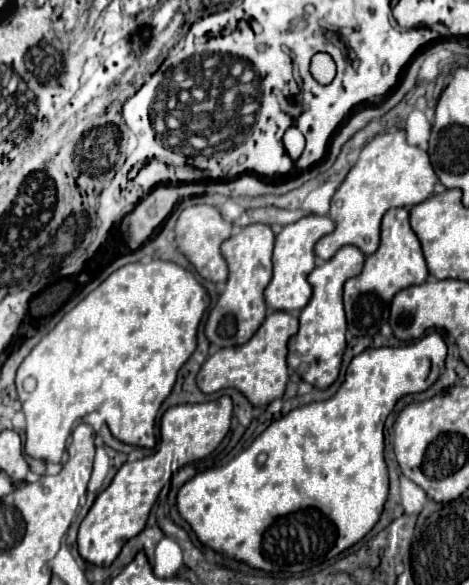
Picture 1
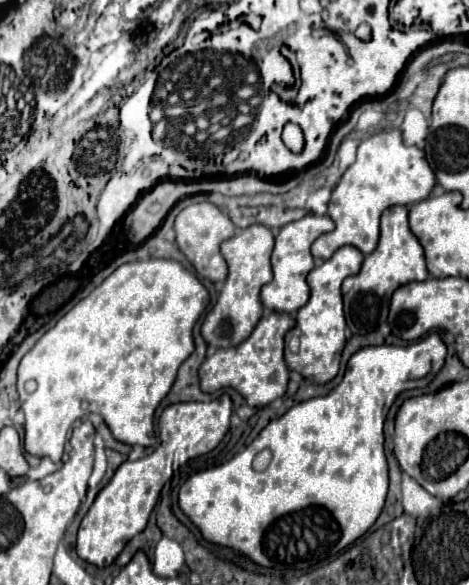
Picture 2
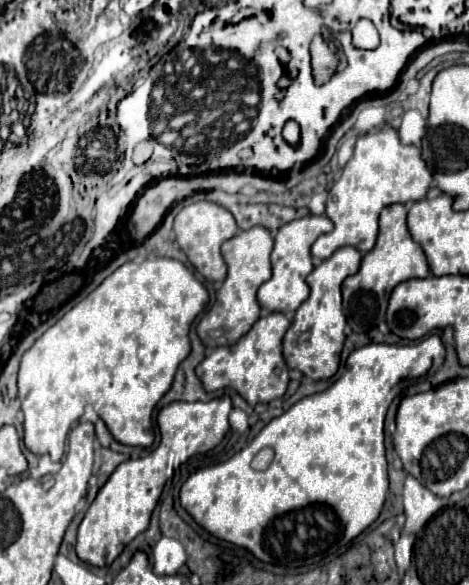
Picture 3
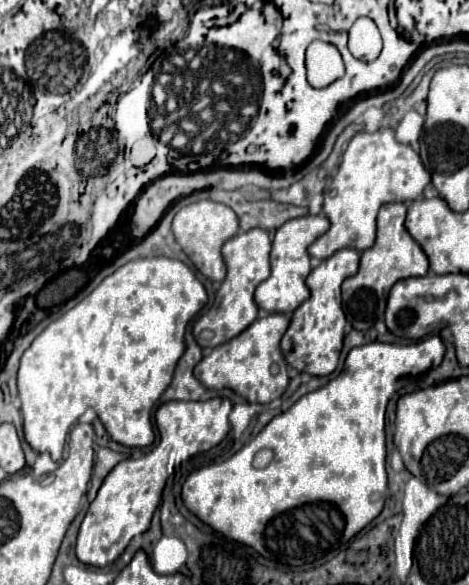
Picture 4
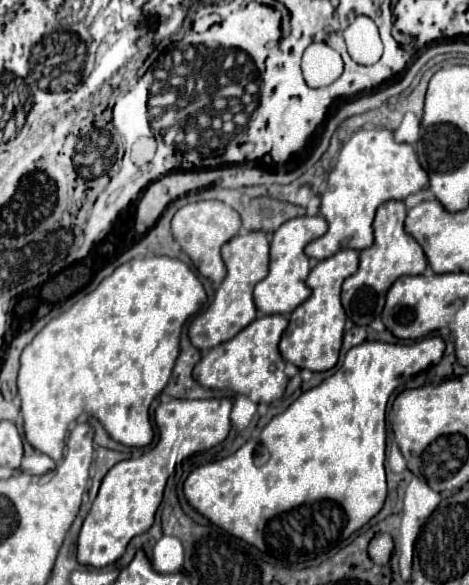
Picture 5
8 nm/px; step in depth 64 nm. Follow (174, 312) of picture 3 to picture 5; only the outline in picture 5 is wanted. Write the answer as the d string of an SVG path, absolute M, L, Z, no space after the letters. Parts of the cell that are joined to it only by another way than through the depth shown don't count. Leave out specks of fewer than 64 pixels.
M168 256L134 258L116 268L100 286L78 300L68 312L52 318L24 348L18 372L24 436L42 454L60 460L68 426L84 412L94 414L104 430L120 444L142 448L154 438L148 408L168 384L178 358L178 340L184 322L206 302L206 292L196 274L180 260Z

